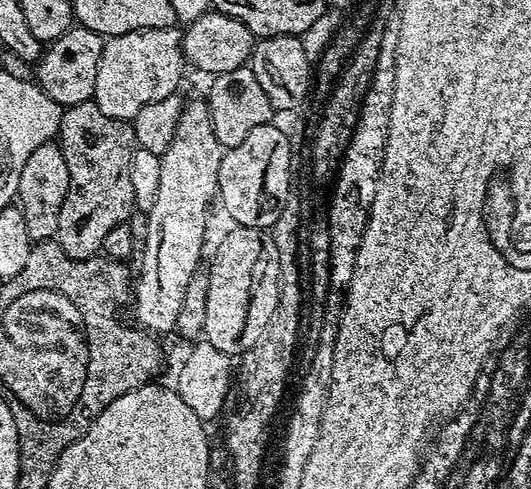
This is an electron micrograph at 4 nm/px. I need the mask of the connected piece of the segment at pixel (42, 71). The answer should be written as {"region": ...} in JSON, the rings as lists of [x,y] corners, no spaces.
{"region":[[[74,25],[69,31],[62,33],[62,37],[53,39],[43,48],[34,67],[35,82],[61,108],[67,109],[89,102],[95,93],[95,78],[104,44],[105,40],[97,31]]]}

